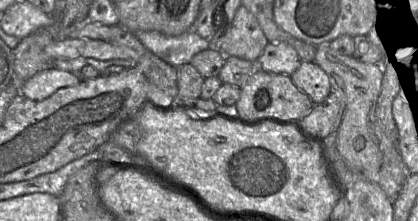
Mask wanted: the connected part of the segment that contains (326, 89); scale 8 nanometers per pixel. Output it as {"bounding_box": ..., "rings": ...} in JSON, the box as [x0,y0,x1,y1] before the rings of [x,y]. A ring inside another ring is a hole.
{"bounding_box":[290,61,331,104],"rings":[[[302,61],[299,68],[290,77],[293,83],[315,104],[326,100],[331,93],[329,76],[315,62]]]}

